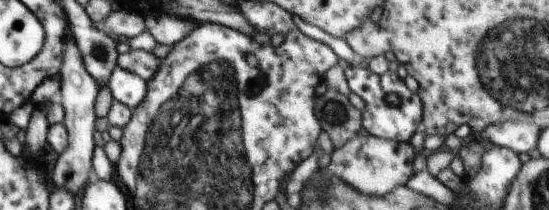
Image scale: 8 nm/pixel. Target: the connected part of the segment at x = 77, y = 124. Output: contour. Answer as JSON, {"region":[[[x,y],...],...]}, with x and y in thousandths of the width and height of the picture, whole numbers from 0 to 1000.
{"region":[[[124,105],[117,243],[113,248],[115,305],[111,310],[109,371],[111,419],[106,476],[117,514],[117,571],[113,586],[124,619],[122,705],[106,743],[97,800],[97,867],[100,895],[118,895],[129,924],[142,924],[155,895],[155,867],[160,867],[169,833],[168,733],[173,705],[173,467],[177,467],[177,390],[162,362],[162,343],[151,314],[148,248],[140,229],[138,181],[128,148]]]}

